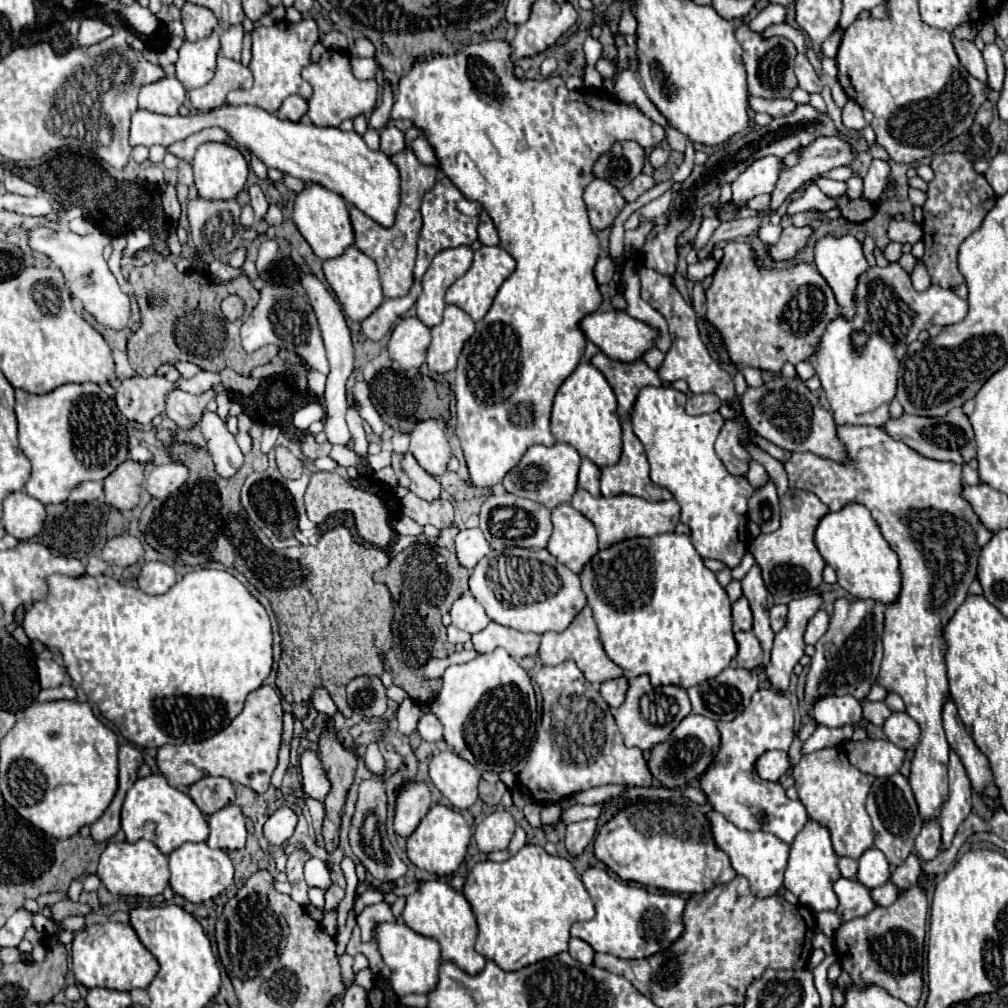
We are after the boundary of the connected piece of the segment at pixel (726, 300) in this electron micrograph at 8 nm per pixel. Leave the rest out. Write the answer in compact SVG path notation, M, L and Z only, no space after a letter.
M728 241L724 257L712 277L712 285L706 291L708 299L708 321L722 333L730 361L736 365L750 365L762 371L778 373L784 363L800 363L814 351L814 341L822 335L822 329L838 315L838 303L832 289L810 263L796 263L788 269L766 269L762 259L754 255L748 243Z

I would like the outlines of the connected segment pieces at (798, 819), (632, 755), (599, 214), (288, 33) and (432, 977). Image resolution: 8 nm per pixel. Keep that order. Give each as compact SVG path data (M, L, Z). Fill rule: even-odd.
M758 689L744 713L728 723L720 721L718 731L722 735L722 747L710 769L700 777L702 791L710 805L736 827L746 831L768 831L790 845L808 823L808 813L800 801L786 797L780 783L762 781L754 771L754 763L762 753L772 749L786 751L790 747L794 739L794 711L790 701L784 693Z
M564 661L554 667L542 667L536 675L536 683L542 693L542 725L532 743L528 759L518 773L518 785L524 791L530 791L532 799L540 805L560 803L580 791L602 787L602 785L628 785L628 787L650 787L652 775L638 747L626 747L622 735L614 723L610 707L600 697L596 685L584 679L582 671L574 661Z
M594 179L584 191L584 203L588 209L590 225L594 231L610 229L622 207L626 205L624 197L620 195L614 185L602 179Z
M304 17L300 23L286 23L286 31L264 31L264 25L256 27L252 31L252 61L250 61L254 85L248 91L244 89L230 91L228 105L258 105L268 113L276 113L288 95L300 95L302 99L310 99L312 87L302 79L300 71L306 65L310 65L310 51L316 41L318 27L316 21L310 17Z
M402 921L378 925L376 929L376 941L382 953L384 963L390 967L390 985L392 991L398 997L416 993L416 995L428 995L432 989L436 989L438 983L438 969L440 969L440 945L424 935L418 935L410 927L406 927Z

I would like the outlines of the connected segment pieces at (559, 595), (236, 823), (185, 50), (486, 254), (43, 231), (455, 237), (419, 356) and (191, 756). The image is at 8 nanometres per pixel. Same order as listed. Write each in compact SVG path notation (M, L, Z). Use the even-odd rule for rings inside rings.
M504 549L502 553L492 551L478 561L468 585L474 599L486 609L486 615L492 621L524 633L560 633L586 605L580 577L546 549Z
M228 805L214 815L208 817L210 825L210 837L208 845L218 847L218 849L242 849L246 843L246 821L236 805Z
M180 21L168 24L171 35L182 36L184 45L180 48L180 59L175 63L178 81L190 91L194 87L206 85L216 71L216 55L220 51L220 29L214 29L208 37L198 41L188 41Z
M482 245L474 253L474 263L466 271L466 275L460 277L456 283L452 283L450 289L446 291L446 303L448 305L456 305L462 311L466 311L472 317L472 321L480 321L488 313L488 309L490 309L500 285L508 279L508 275L514 271L514 267L516 267L516 261L500 245L496 245L496 247Z
M36 227L28 231L28 247L40 255L50 257L52 265L56 265L64 281L68 285L68 291L74 299L82 301L82 307L96 317L98 323L102 323L108 329L120 331L126 329L130 323L130 299L116 283L116 277L110 273L106 259L102 257L104 245L108 245L110 237L102 231L94 231L90 235L76 235L70 231L54 231L50 227Z
M442 177L436 181L436 185L424 193L422 203L420 203L420 213L422 213L422 231L418 239L418 257L416 257L416 267L414 275L420 279L428 265L432 263L434 255L450 249L450 247L460 247L460 245L472 245L478 239L478 217L480 217L482 205L476 201L468 201L448 177Z
M404 317L390 335L388 353L390 359L398 361L402 369L418 369L426 361L428 345L430 329L418 317Z
M262 685L246 697L244 711L218 735L190 745L162 745L156 755L158 769L176 789L186 789L202 777L226 777L256 793L266 793L270 777L278 765L282 713L278 693L272 687Z

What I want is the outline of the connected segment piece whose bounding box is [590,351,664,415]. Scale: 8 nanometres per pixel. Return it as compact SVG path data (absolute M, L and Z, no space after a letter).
M596 353L590 363L606 377L606 381L610 383L616 401L618 401L618 413L620 415L628 415L636 395L642 387L646 385L660 387L663 385L662 379L658 377L658 373L654 369L650 369L644 361L634 361L634 363L622 363L622 361L614 361L610 357L606 357L604 353Z

